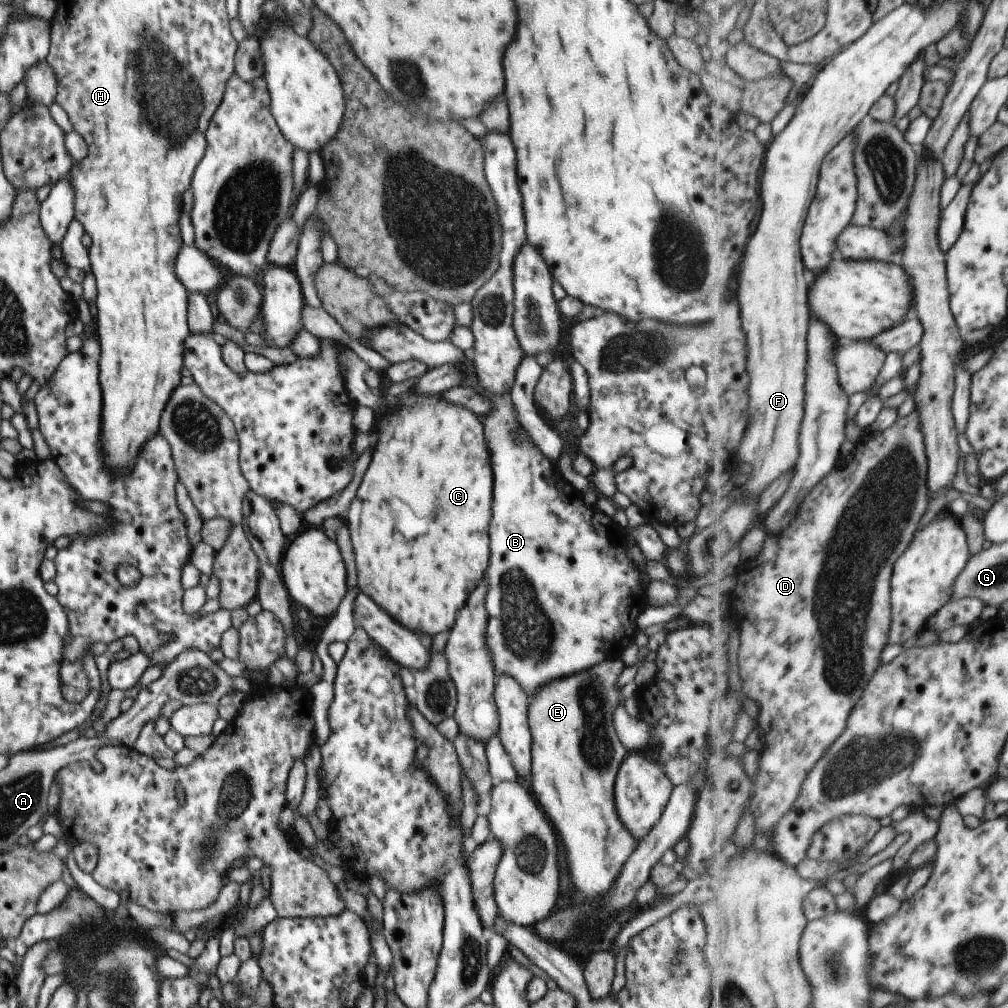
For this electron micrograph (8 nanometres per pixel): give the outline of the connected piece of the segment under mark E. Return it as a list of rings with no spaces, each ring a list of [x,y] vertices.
[[[622,658],[598,662],[584,672],[552,680],[550,684],[542,686],[528,702],[532,744],[532,792],[550,822],[554,824],[556,832],[560,834],[576,894],[584,902],[590,900],[590,904],[594,906],[600,906],[602,900],[608,898],[610,886],[620,876],[622,866],[638,845],[638,840],[634,840],[634,836],[620,822],[614,804],[614,778],[629,753],[614,729],[612,714],[622,698],[617,682],[625,667]]]

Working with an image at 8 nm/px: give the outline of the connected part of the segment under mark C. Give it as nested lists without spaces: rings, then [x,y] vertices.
[[[408,394],[402,402],[402,408],[392,416],[384,418],[380,424],[380,438],[376,442],[376,450],[370,462],[370,468],[358,486],[354,500],[347,512],[347,526],[351,534],[352,548],[355,554],[356,570],[358,570],[358,589],[370,596],[384,612],[388,612],[398,624],[408,628],[413,633],[430,634],[451,630],[456,619],[456,612],[466,604],[470,592],[480,584],[488,566],[488,526],[492,518],[492,472],[490,472],[490,456],[482,434],[480,418],[462,406],[452,406],[448,402],[440,402],[438,396],[416,396]]]

